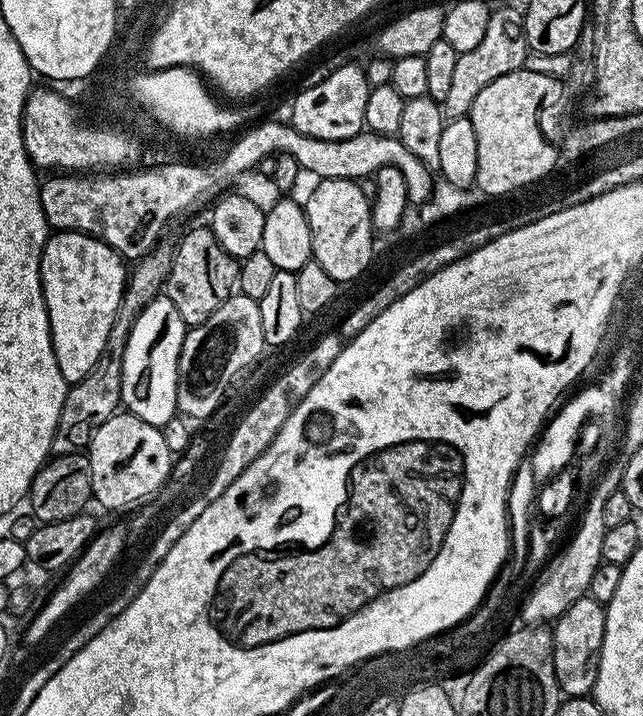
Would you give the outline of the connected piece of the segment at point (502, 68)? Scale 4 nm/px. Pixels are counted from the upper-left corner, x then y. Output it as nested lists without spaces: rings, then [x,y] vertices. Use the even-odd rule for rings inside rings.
[[[495,8],[488,14],[486,22],[486,35],[479,40],[474,50],[460,53],[458,63],[454,65],[454,75],[450,90],[442,101],[445,117],[466,116],[471,113],[474,98],[494,82],[494,78],[502,78],[507,72],[517,72],[528,63],[530,49],[526,42],[526,26],[524,13],[516,8]]]

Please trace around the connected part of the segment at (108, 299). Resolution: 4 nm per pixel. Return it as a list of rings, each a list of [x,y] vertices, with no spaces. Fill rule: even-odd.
[[[57,231],[55,234],[49,235],[48,241],[44,244],[44,252],[40,255],[40,281],[42,282],[42,290],[44,291],[44,301],[46,302],[46,310],[48,311],[50,330],[52,331],[54,354],[58,358],[58,370],[62,370],[62,378],[71,386],[77,384],[82,378],[86,378],[86,374],[90,374],[94,362],[98,362],[98,358],[106,346],[106,338],[110,338],[110,326],[114,322],[117,310],[120,308],[122,294],[126,290],[126,261],[109,244],[101,240],[99,236],[88,236],[85,232]]]

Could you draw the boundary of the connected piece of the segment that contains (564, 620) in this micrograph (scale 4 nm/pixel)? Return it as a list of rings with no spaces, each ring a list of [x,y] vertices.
[[[583,596],[570,606],[562,615],[554,621],[551,629],[553,638],[553,666],[556,671],[559,689],[565,697],[584,698],[591,693],[592,687],[596,685],[598,678],[598,662],[602,650],[602,638],[606,634],[605,605],[598,603],[593,596]]]

